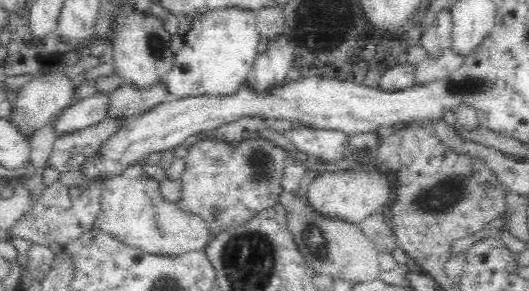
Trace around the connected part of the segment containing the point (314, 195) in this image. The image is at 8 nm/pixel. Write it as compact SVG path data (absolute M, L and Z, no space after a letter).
M358 165L353 170L327 171L318 174L306 192L306 202L311 211L327 219L339 219L358 225L373 214L390 198L390 183L376 170Z

